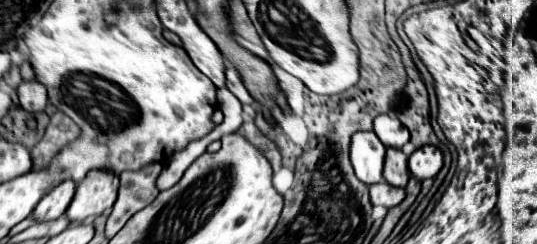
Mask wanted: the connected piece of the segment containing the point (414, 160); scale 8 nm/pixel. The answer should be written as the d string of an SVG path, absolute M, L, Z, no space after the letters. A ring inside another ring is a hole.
M422 146L414 150L408 158L408 170L410 176L416 180L426 180L434 178L442 168L442 152L434 146Z

